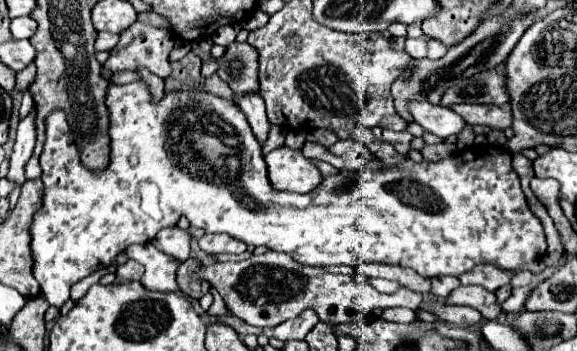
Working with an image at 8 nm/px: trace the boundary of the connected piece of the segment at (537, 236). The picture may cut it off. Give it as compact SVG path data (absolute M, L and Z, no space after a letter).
M140 81L140 83L130 83L130 85L110 83L108 95L106 95L106 105L110 109L110 139L112 139L110 147L112 147L112 153L110 153L110 165L104 171L92 171L90 173L90 169L86 169L80 163L80 155L78 155L78 149L74 145L72 133L68 129L64 111L54 111L46 119L46 143L44 143L44 151L40 155L40 167L42 167L40 179L44 181L44 199L42 199L42 209L34 215L34 221L30 227L30 233L32 233L30 249L32 249L32 257L34 257L34 267L32 267L34 277L40 283L40 295L38 297L46 299L52 307L62 307L70 299L70 287L74 283L78 283L80 279L88 277L94 271L108 267L114 261L114 257L120 251L124 251L126 247L130 247L132 243L150 243L160 229L176 225L180 215L184 215L192 227L202 227L206 233L226 233L238 241L244 241L246 245L254 245L254 247L264 245L272 251L288 253L292 259L296 259L302 265L316 265L316 267L352 265L352 267L360 267L366 261L394 263L394 265L410 267L422 277L436 277L436 275L460 277L462 273L470 271L472 267L476 267L480 263L490 263L502 271L518 271L524 265L538 261L546 253L546 247L548 247L542 223L532 213L528 199L520 189L520 179L518 179L516 171L512 169L510 153L504 147L472 145L472 147L464 149L462 153L448 157L448 159L442 159L442 161L426 161L424 159L422 163L416 163L410 157L404 157L400 163L390 165L390 167L386 167L376 155L372 155L368 169L364 169L364 171L338 171L336 175L324 177L322 183L314 191L310 191L306 195L296 195L296 193L280 193L280 191L270 189L270 183L266 179L266 163L262 159L262 145L254 137L250 125L246 123L246 117L242 117L242 111L232 101L220 99L220 97L204 93L204 91L178 91L178 93L164 95L160 103L150 103L148 87L144 81Z

